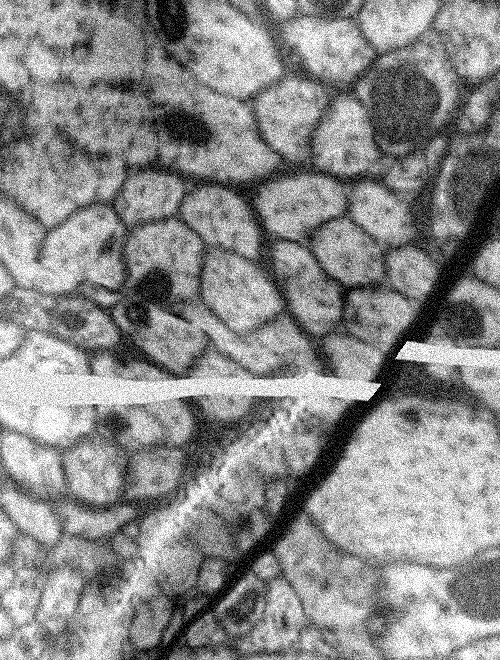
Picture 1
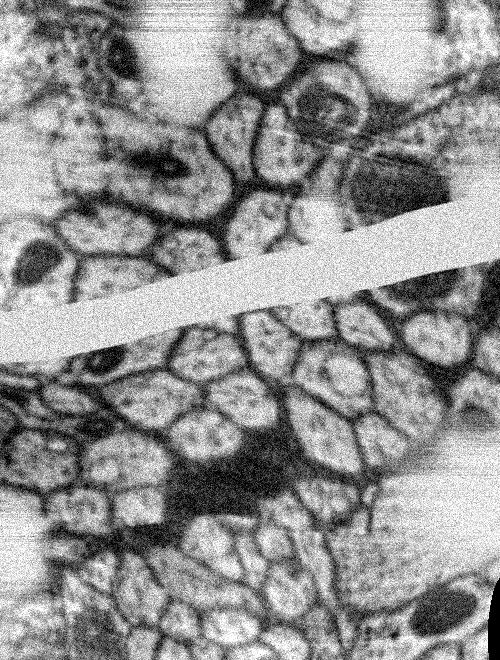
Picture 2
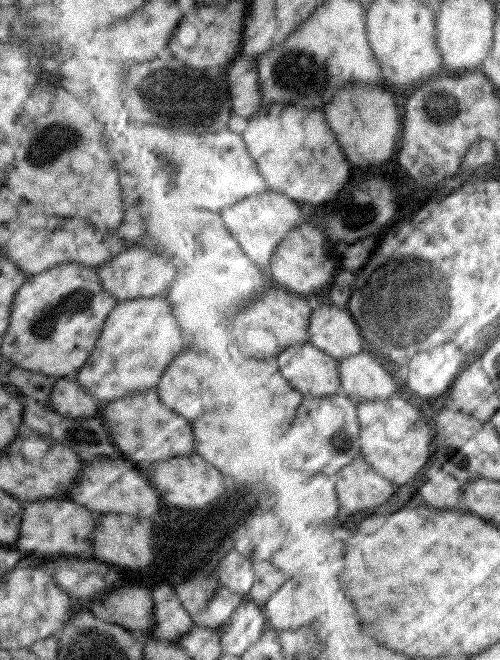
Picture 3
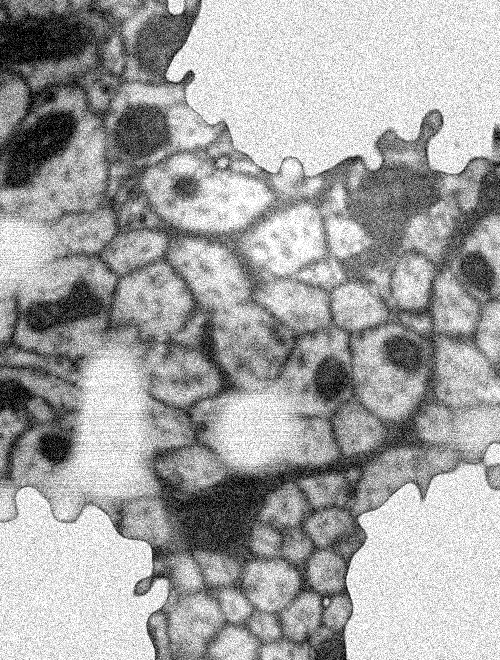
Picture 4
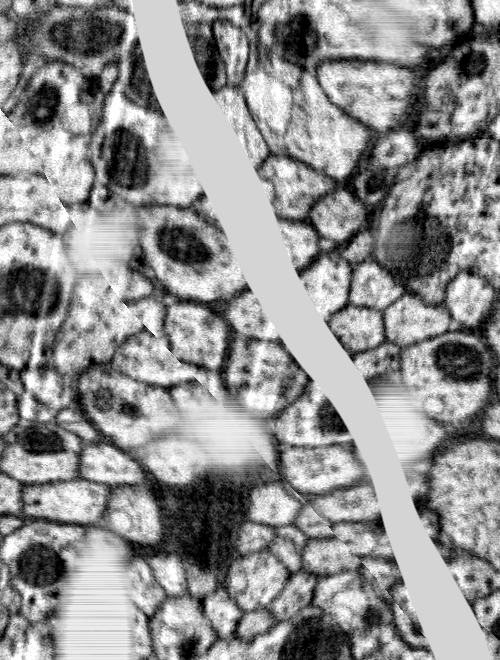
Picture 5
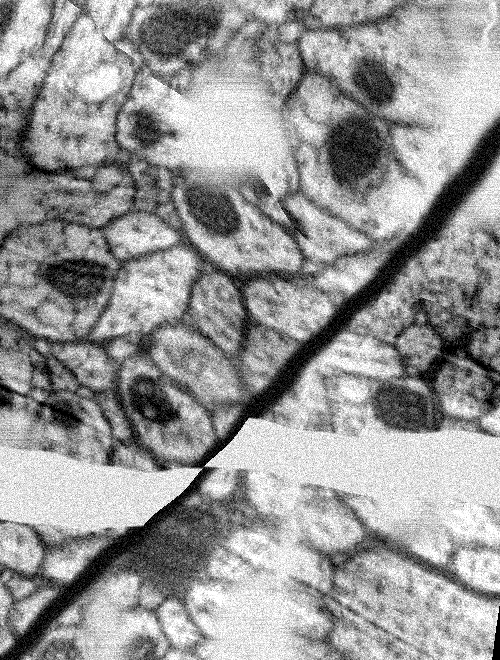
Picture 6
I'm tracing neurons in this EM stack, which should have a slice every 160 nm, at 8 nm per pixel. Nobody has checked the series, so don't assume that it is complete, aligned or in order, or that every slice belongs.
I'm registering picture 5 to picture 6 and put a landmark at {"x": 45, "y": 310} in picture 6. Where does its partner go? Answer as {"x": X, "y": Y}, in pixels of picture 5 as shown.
{"x": 20, "y": 335}

